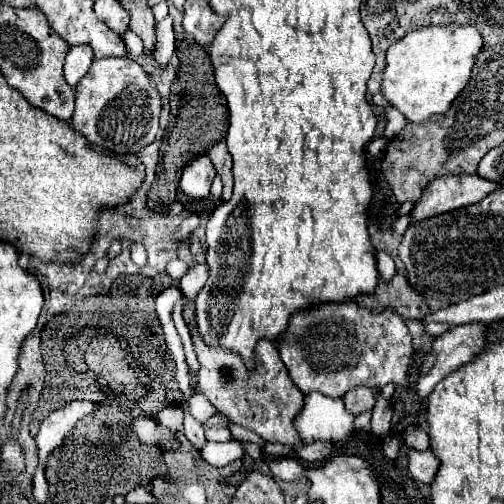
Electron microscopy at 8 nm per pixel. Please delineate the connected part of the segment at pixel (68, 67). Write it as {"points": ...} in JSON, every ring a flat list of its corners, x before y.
{"points":[[72,46,64,64,66,82,74,88,76,82,88,72,90,64,92,64,92,50,88,50,88,46]]}

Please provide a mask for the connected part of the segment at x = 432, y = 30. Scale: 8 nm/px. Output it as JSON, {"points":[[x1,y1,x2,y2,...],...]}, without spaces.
{"points":[[450,22,416,28,388,50,382,94,408,122,424,122,430,114,444,112,444,102,452,102,464,90,482,48,484,38,474,26]]}

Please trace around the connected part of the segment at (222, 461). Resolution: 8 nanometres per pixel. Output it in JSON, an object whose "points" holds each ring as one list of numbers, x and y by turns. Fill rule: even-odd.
{"points":[[230,440,230,442,206,442,204,448,200,450,202,458,212,464,212,466,226,466,230,462,234,462,236,458,244,456,244,446,238,440]]}

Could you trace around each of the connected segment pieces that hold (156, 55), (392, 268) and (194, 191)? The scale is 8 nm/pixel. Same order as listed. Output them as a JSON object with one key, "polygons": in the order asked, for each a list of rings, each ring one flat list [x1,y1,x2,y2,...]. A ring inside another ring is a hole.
{"polygons":[[[166,16,156,24,156,46,152,50,152,58,160,68,166,68,172,54,174,54,174,32,172,32,172,18]],[[378,250,378,272,380,272,380,276,382,276,382,280,386,280,386,282,390,282,394,276,396,276,396,264,394,264,394,260,384,252,384,250]],[[208,156,196,158,182,170,180,188,190,198,208,198,214,176,216,176,216,170,214,170,210,158]]]}

